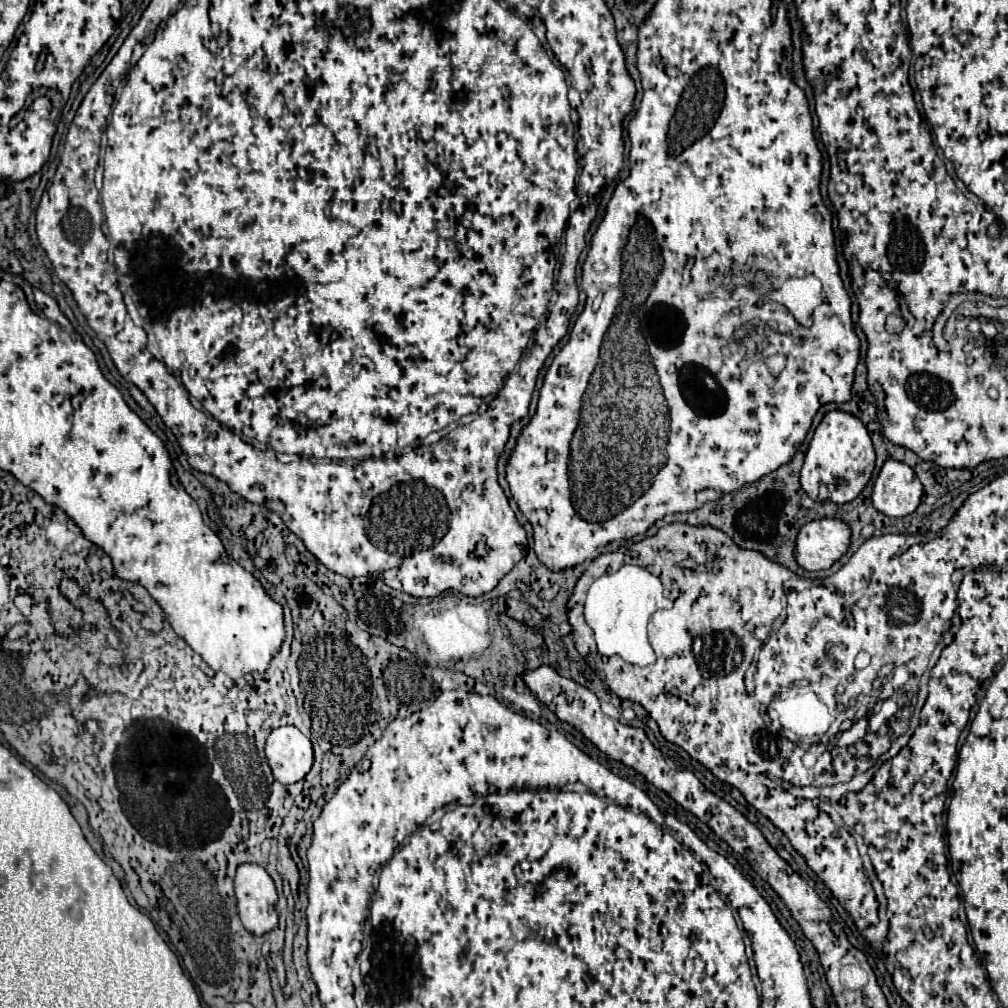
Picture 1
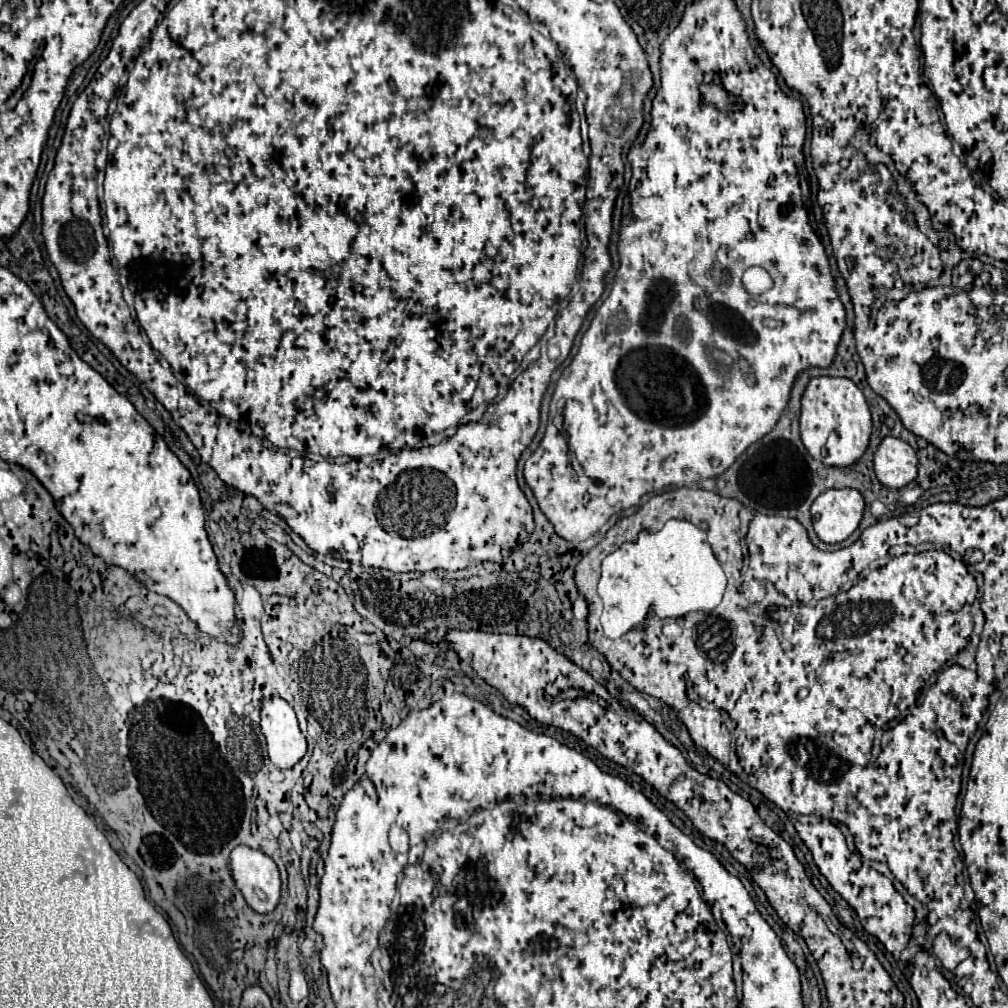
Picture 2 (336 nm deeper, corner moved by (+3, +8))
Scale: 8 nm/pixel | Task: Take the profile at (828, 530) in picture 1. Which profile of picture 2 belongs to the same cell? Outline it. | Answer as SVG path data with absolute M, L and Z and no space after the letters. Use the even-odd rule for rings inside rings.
M829 489L821 493L813 505L813 529L823 543L841 543L857 527L863 517L865 501L853 489Z

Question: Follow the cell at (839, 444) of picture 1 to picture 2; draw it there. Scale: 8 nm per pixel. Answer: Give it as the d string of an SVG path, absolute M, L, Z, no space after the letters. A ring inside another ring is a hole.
M815 377L809 381L803 399L801 399L801 441L809 455L817 461L823 461L829 467L849 467L853 465L867 449L871 437L871 411L859 391L859 387L843 377ZM821 449L827 449L827 457L821 457Z

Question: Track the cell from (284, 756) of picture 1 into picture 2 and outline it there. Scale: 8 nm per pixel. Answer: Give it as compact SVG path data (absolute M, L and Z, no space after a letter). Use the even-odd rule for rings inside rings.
M281 697L261 703L261 731L267 739L269 759L281 769L291 769L307 751L307 741L299 729L293 707Z

